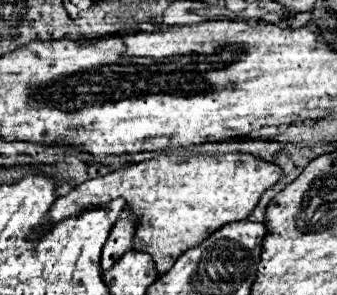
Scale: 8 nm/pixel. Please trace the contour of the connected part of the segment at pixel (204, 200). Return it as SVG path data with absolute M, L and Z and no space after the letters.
M158 154L148 162L120 168L72 188L50 206L50 212L38 232L46 232L50 224L76 216L80 210L96 208L96 204L108 204L112 198L124 198L126 210L136 218L132 250L150 254L154 258L156 272L162 276L174 266L180 252L198 246L230 222L246 220L260 196L278 182L280 174L282 170L276 164L268 164L248 154L190 158Z

